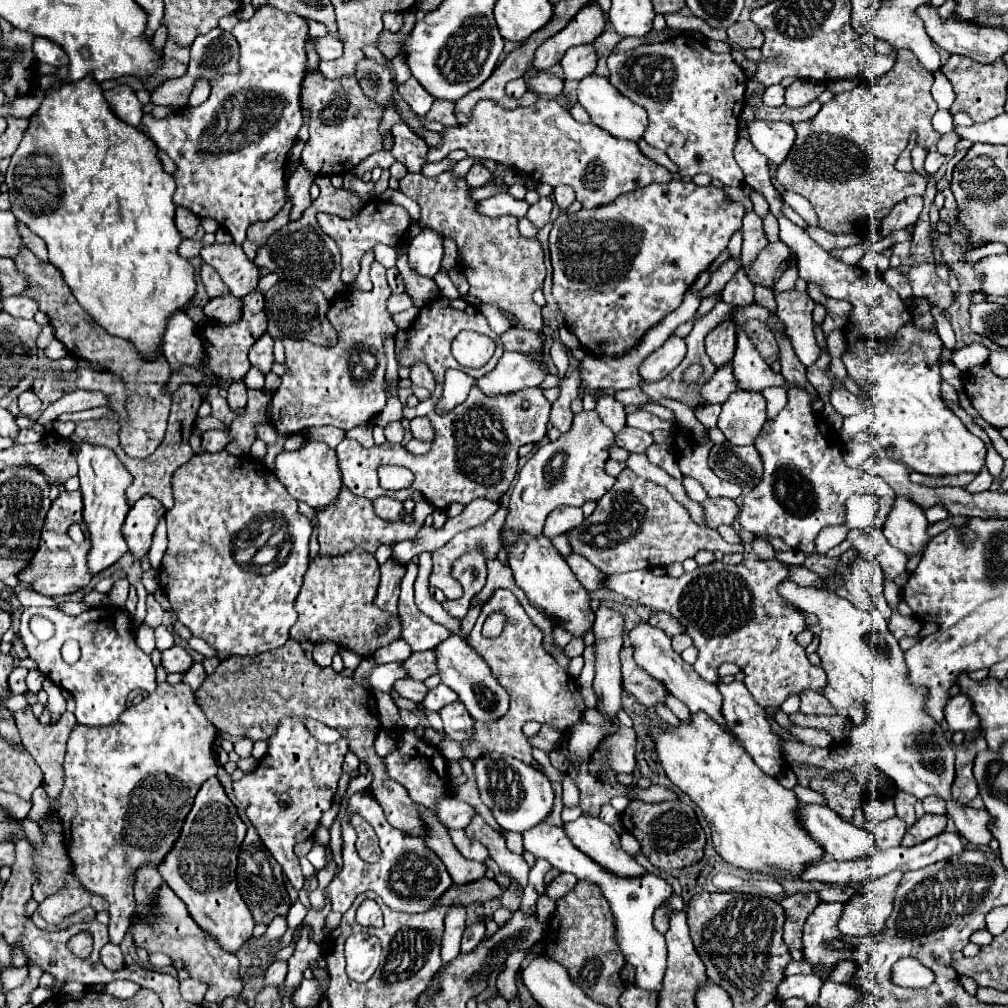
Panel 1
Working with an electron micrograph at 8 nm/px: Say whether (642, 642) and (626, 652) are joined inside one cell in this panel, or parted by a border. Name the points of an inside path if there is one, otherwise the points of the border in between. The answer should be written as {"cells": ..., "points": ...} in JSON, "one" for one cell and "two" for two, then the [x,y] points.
{"cells":"two","points":[[632,646],[637,665],[644,668],[651,677],[661,681],[667,687],[670,694]]}

